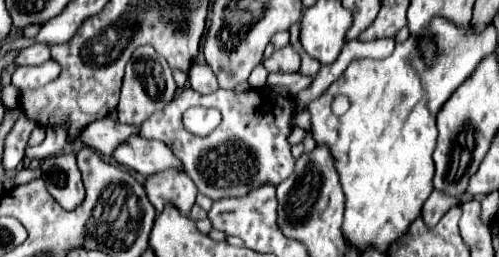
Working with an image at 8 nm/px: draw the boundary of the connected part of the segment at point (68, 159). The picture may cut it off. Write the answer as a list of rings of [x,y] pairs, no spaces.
[[[60,153],[42,161],[42,179],[50,195],[66,209],[76,207],[84,199],[84,185],[76,167],[76,155]]]

